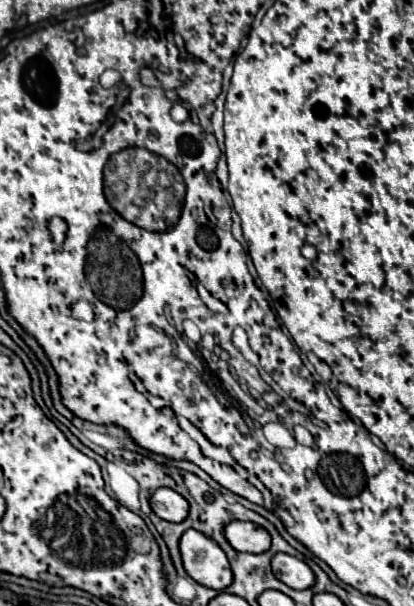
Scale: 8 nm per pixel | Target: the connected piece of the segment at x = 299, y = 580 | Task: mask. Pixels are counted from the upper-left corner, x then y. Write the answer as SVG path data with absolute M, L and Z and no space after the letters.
M275 554L271 560L273 574L285 582L289 588L295 590L307 590L315 584L315 574L313 570L299 558L289 556L289 554Z

